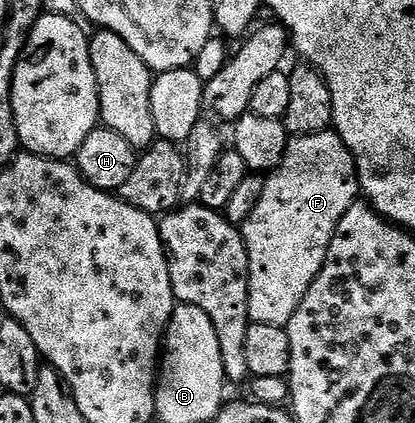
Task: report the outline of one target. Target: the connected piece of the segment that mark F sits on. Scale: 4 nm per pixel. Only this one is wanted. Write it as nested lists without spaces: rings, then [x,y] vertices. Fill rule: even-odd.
[[[329,128],[320,131],[316,135],[293,138],[290,146],[286,148],[284,159],[278,164],[278,168],[265,178],[265,181],[266,186],[263,187],[262,194],[259,195],[258,202],[255,203],[254,210],[250,213],[250,218],[247,219],[246,225],[243,224],[241,226],[242,238],[246,241],[246,250],[250,260],[250,302],[248,303],[248,311],[250,312],[250,320],[255,325],[268,323],[269,325],[281,325],[284,327],[290,322],[296,307],[300,307],[308,287],[312,287],[312,283],[318,278],[319,271],[324,267],[324,259],[328,255],[328,247],[336,235],[336,227],[340,223],[340,219],[344,219],[348,207],[352,207],[359,200],[358,164],[354,162],[352,151],[346,146],[344,139],[333,128]]]

